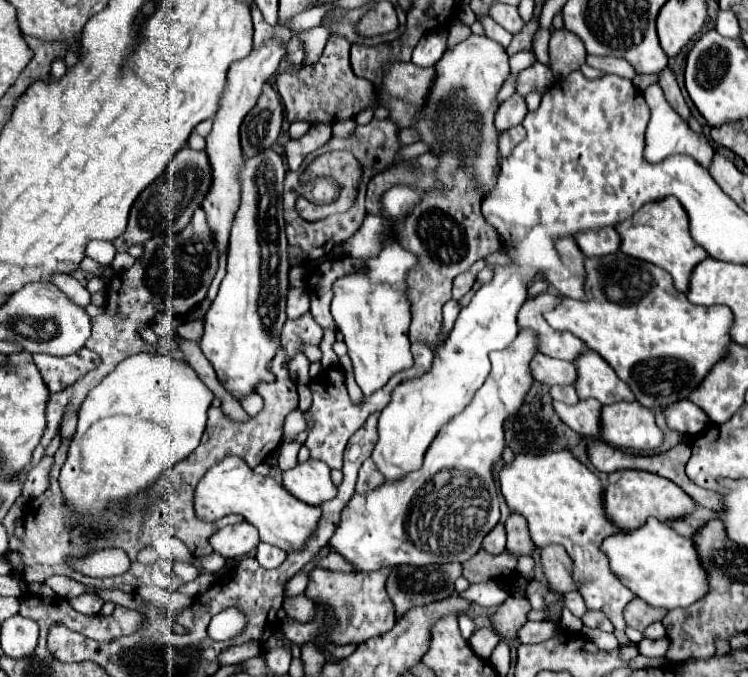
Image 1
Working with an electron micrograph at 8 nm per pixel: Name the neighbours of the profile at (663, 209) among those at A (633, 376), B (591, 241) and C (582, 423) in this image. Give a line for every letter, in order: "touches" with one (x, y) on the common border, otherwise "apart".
A: touches (657, 266)
B: touches (619, 236)
C: apart

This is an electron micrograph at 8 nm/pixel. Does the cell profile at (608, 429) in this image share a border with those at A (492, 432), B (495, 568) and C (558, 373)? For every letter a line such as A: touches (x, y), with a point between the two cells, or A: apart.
A: apart
B: apart
C: apart

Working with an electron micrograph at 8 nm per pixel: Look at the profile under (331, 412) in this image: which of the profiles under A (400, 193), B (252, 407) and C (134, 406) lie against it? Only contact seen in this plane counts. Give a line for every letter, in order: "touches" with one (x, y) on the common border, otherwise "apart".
A: touches (395, 373)
B: apart
C: apart

